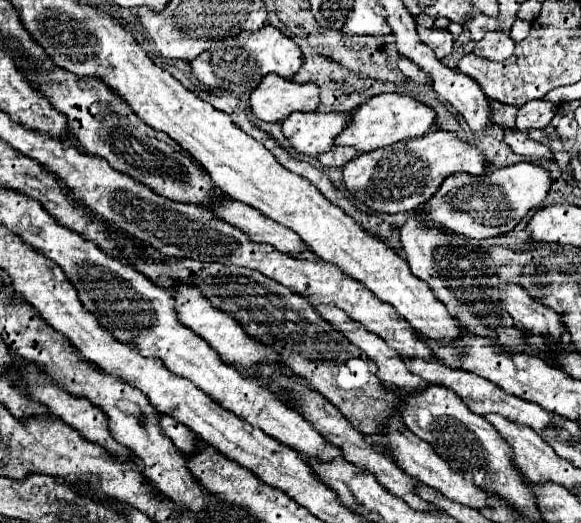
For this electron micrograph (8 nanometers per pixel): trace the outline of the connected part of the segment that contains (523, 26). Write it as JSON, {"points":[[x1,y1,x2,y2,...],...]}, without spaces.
{"points":[[517,19,511,28,509,35,515,42,520,42,529,35,531,27,532,22]]}

